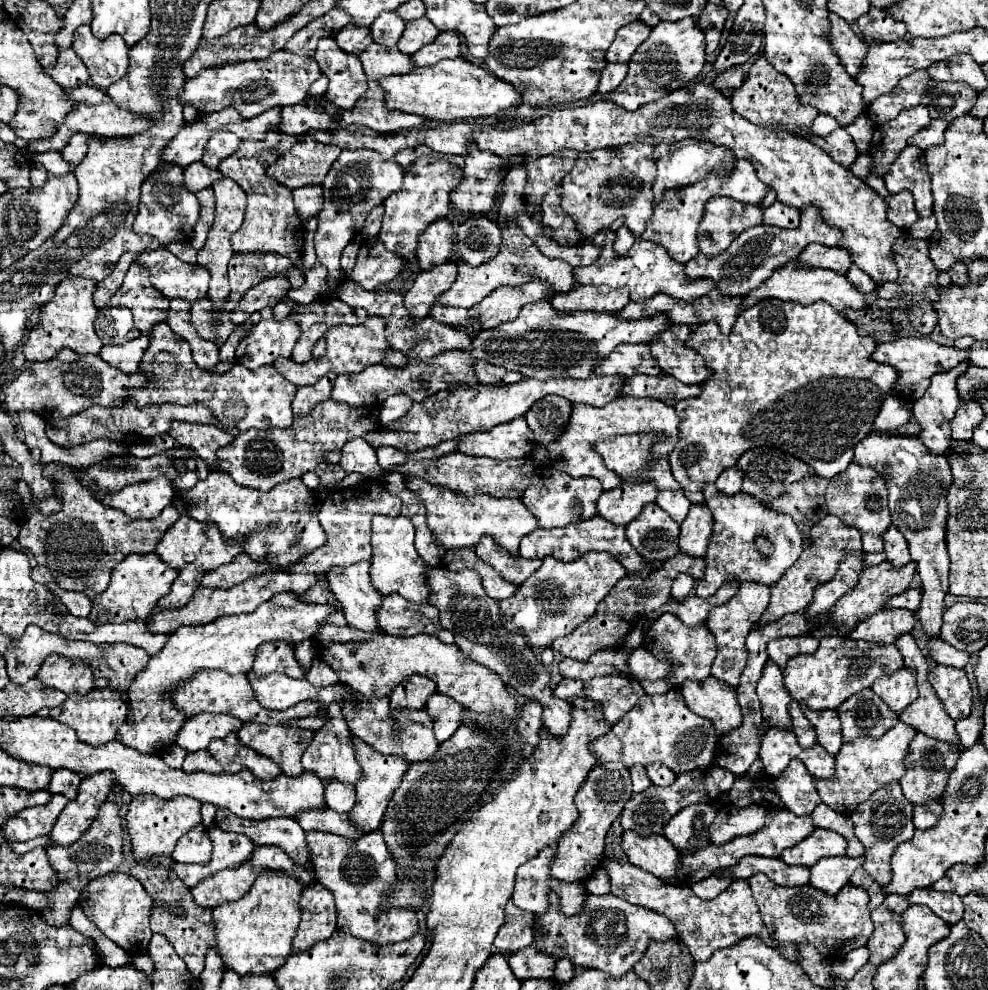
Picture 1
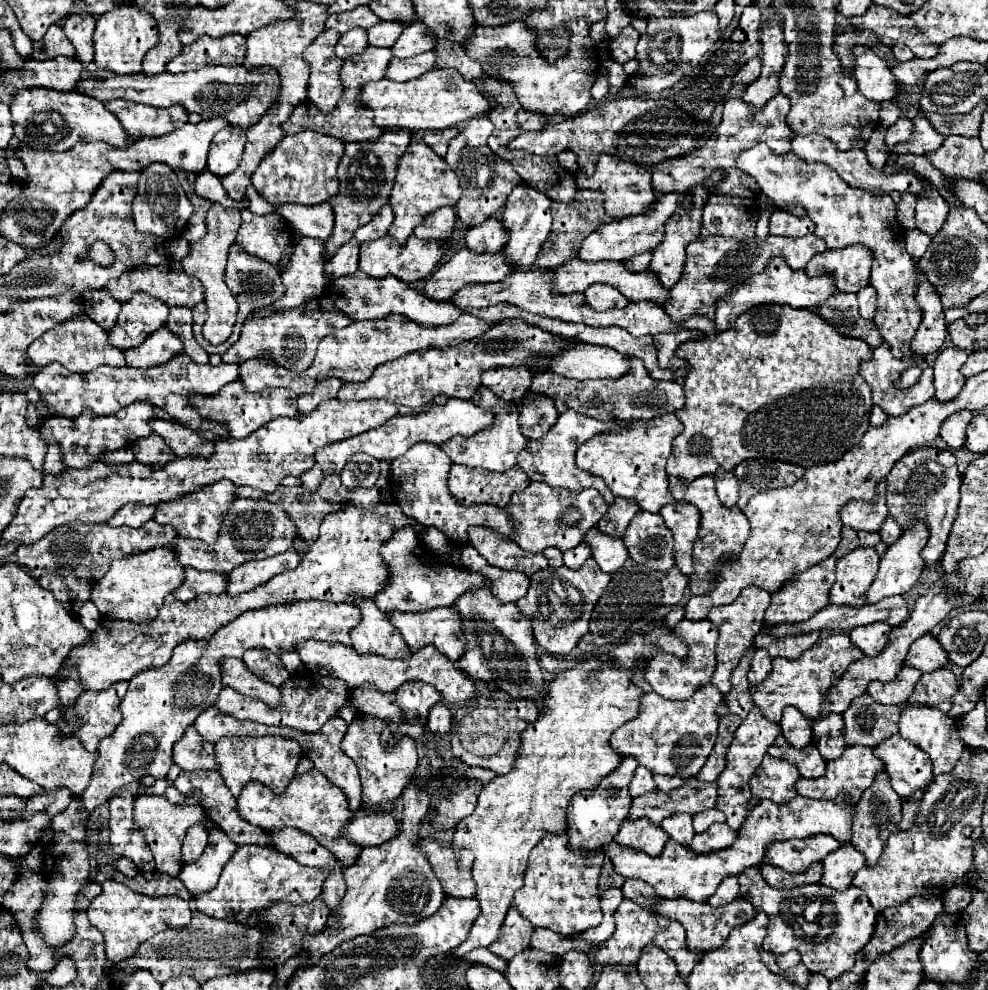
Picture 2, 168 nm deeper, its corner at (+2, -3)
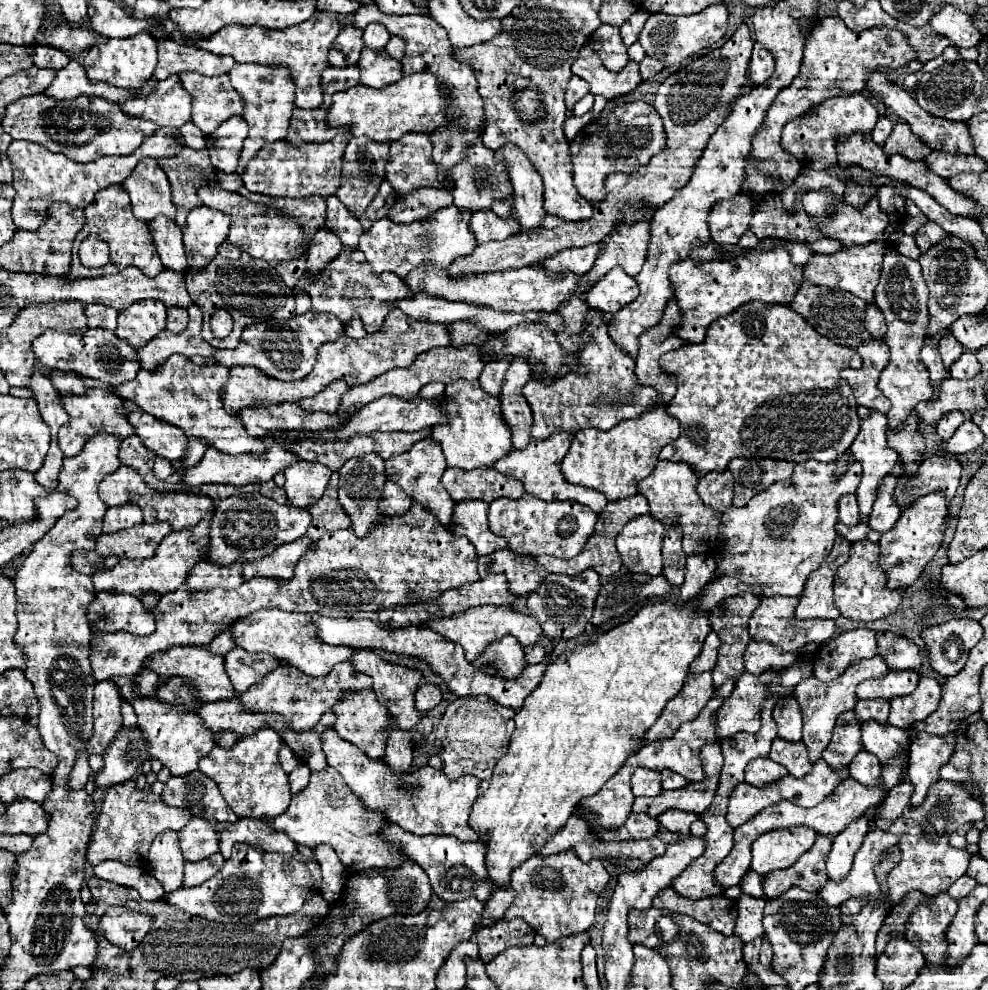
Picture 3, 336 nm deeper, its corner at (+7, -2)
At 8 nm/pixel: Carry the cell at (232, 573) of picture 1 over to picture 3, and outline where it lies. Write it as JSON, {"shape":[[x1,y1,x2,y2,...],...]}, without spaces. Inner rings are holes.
{"shape":[[308,535,296,539,294,543,286,543,272,551,272,555,260,559,260,561,248,561,244,563,244,581,252,577,272,577,272,579,292,579,294,567,302,553,312,545,312,539]]}

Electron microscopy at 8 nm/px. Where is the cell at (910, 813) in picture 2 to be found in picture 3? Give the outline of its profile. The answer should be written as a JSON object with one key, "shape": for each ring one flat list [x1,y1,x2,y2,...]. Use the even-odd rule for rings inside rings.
{"shape":[[902,781,900,785,896,785,894,789,888,791,884,803,878,807,878,815,876,815,876,823,878,829,888,831,888,827,902,815,902,811,910,805,910,795,912,795,912,783]]}

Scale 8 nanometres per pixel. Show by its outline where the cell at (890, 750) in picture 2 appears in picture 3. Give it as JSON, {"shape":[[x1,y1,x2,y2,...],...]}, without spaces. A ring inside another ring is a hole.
{"shape":[[868,721,862,725,862,745,884,765,908,747,908,733,898,727]]}

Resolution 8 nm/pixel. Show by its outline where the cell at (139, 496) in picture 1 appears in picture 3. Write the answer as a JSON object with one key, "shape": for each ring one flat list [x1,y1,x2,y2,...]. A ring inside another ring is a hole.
{"shape":[[128,503,128,507,110,507,106,511,106,517,104,517,104,527,102,527,102,533,116,533,116,531,122,531,122,529,128,529,128,527,134,527,138,523,142,523,142,511,140,507,132,507]]}

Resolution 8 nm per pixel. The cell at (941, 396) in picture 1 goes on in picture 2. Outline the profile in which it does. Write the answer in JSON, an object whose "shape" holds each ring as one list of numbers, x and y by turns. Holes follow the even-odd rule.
{"shape":[[945,348,939,352,933,368,935,368,935,400,949,402,953,400,963,384,965,376,961,374,961,366,967,360,967,352,961,352,957,348]]}

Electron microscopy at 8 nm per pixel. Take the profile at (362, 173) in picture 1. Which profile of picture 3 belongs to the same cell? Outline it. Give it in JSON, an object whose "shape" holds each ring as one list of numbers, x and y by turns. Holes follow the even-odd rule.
{"shape":[[352,137,348,141,344,153,344,167,342,167,342,185,336,191,336,195,356,217,360,217,366,211,374,195,378,193,380,183,386,177,384,165,388,159,388,147,390,147,388,143,368,143,368,139,360,139,360,137]]}

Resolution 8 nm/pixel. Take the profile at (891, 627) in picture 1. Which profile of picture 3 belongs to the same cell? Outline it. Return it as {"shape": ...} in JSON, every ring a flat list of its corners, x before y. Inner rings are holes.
{"shape":[[852,629,840,637,826,641,814,661,814,677,834,681,850,665,876,655,876,633,870,629]]}

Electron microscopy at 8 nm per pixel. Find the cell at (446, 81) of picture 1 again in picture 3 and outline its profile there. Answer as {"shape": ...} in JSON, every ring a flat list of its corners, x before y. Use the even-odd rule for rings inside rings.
{"shape":[[412,73,382,89,356,85,344,93,332,95,328,127,348,127,354,137,366,135,376,143,398,141,406,133,432,133,446,123,444,103,448,91,436,83,432,73]]}

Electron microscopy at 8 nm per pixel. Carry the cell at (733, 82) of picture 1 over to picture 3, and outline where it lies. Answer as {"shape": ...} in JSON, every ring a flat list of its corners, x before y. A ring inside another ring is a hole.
{"shape":[[758,41,754,43,754,51,752,51,752,59,750,59,748,71,750,71,750,79,756,85,764,83,774,73,774,55,768,49,764,49]]}

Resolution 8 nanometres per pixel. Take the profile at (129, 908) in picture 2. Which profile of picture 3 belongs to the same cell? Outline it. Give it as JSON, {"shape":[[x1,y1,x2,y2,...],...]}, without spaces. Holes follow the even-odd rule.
{"shape":[[108,907,106,915,100,919,100,931,112,945,124,951,132,951,134,947,138,947,150,925,152,917,134,915,134,911,128,911,124,907]]}

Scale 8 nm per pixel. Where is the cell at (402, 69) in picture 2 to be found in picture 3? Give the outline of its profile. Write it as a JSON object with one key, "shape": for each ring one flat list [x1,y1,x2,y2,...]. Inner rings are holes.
{"shape":[[364,47,358,67,360,67,360,83,366,87,380,89,384,85,390,85,402,79,400,61,392,59,386,51,372,51]]}

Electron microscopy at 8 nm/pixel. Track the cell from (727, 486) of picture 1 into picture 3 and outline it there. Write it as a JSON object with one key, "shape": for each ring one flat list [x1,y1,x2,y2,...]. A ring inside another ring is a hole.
{"shape":[[712,471,704,477,700,477,698,495,704,501,704,505,722,513,724,509,728,509,732,505,732,497,734,497,732,473,730,471,724,471,724,473]]}

